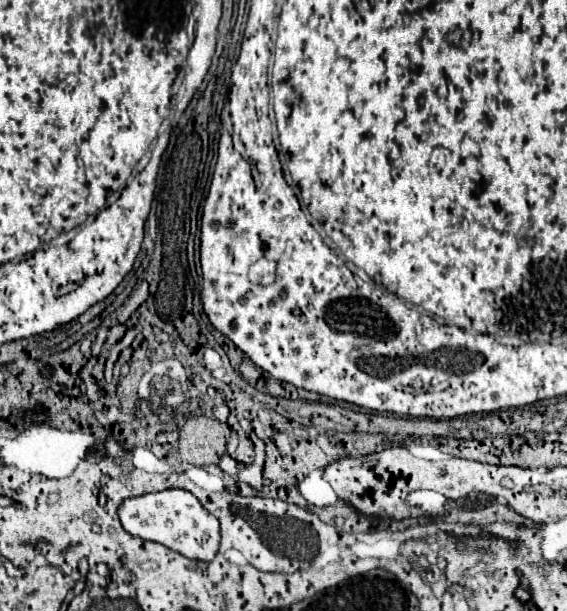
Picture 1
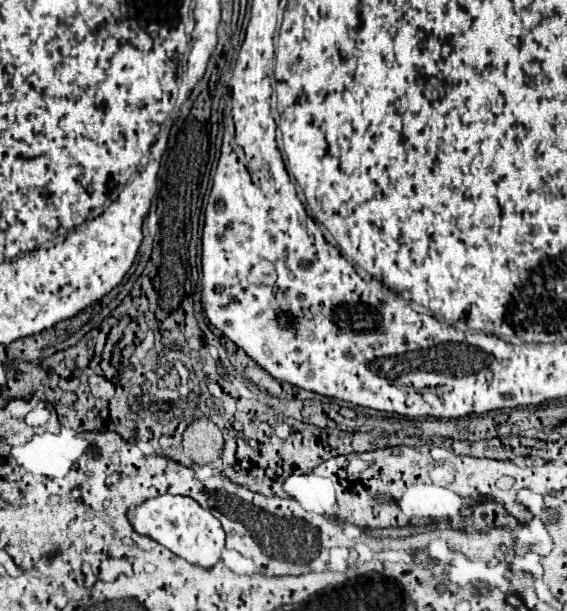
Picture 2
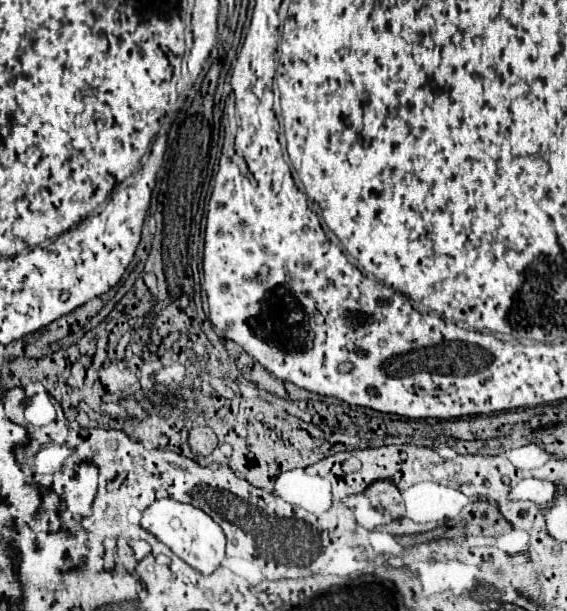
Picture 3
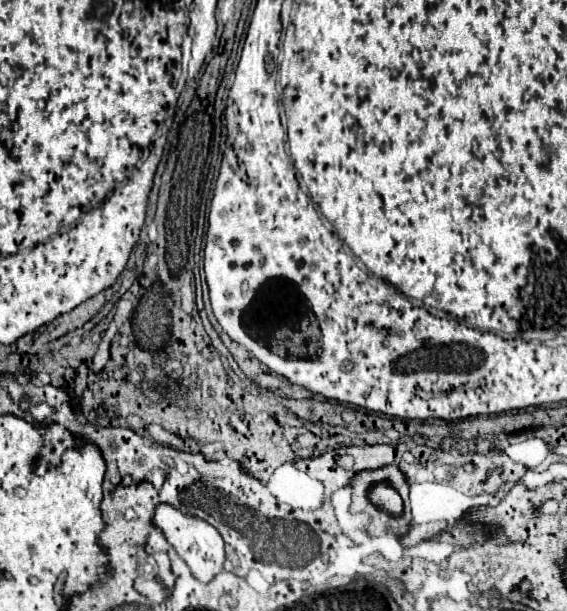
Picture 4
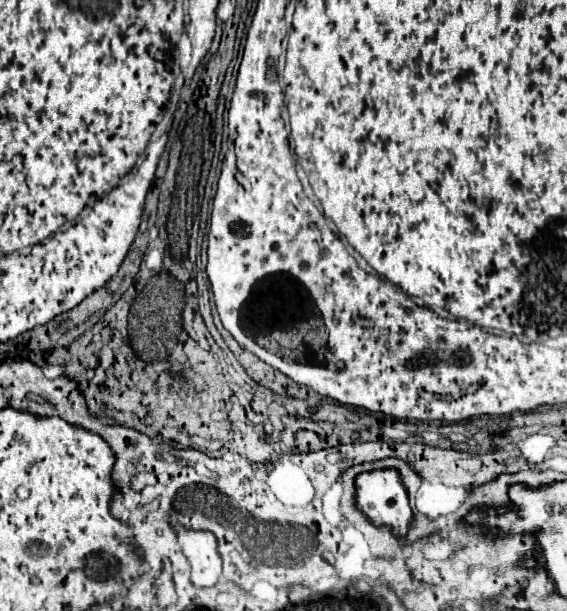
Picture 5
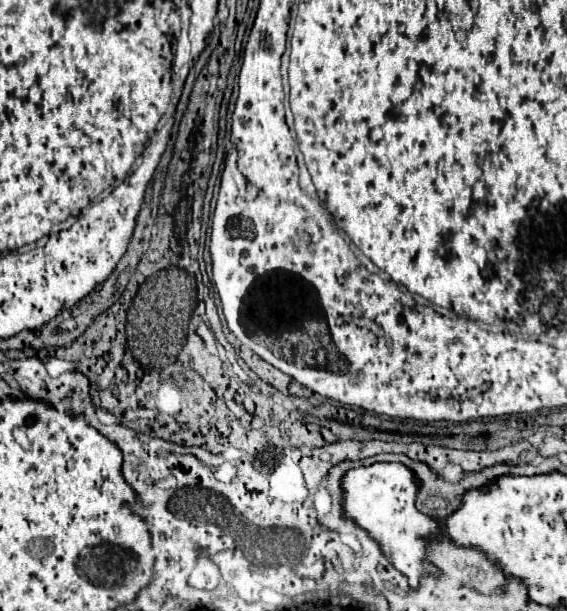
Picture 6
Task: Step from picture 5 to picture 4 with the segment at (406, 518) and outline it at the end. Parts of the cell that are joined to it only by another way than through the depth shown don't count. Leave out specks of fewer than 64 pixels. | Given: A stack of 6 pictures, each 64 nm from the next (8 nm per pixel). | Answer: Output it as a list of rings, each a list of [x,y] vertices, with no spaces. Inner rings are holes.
[[[386,482],[376,484],[370,490],[370,500],[380,508],[390,514],[402,514],[402,500],[394,488],[390,488]]]

